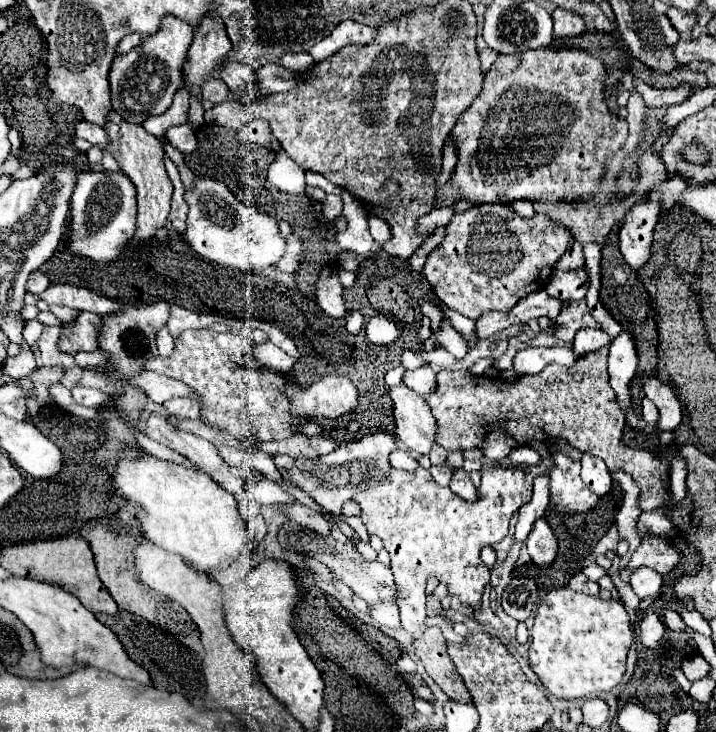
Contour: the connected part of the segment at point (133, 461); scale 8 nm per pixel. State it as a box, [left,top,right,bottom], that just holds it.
[115,446,249,574]

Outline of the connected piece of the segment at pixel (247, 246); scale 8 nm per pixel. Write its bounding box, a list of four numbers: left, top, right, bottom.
[185,178,285,272]

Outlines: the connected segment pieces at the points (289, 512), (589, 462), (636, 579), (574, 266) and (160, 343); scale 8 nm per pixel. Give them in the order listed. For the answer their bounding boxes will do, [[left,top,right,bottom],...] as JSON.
[[281,504,331,534],[581,454,613,496],[631,566,661,598],[555,240,585,270],[157,326,173,356]]

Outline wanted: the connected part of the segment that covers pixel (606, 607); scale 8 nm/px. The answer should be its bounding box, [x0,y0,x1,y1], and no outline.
[529,586,633,700]

